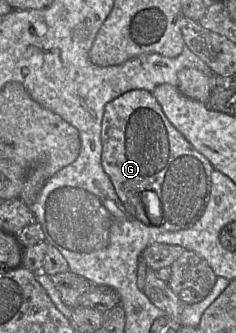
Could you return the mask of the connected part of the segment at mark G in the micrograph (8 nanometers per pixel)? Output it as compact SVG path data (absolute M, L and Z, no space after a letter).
M132 90L108 103L102 119L101 143L103 170L131 216L144 224L151 224L141 195L144 191L154 191L160 201L160 227L167 231L179 231L196 224L209 202L214 168L170 123L152 92Z

